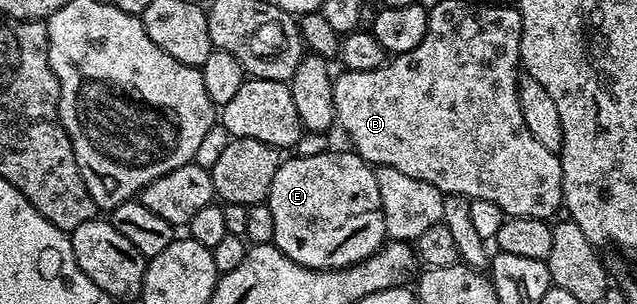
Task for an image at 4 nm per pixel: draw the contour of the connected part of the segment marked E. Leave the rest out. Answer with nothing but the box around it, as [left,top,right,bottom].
[267,149,386,270]

